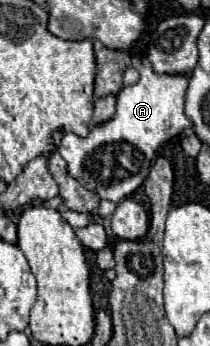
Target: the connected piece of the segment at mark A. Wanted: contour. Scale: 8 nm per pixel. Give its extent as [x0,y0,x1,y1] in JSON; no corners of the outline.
[59,55,191,203]

